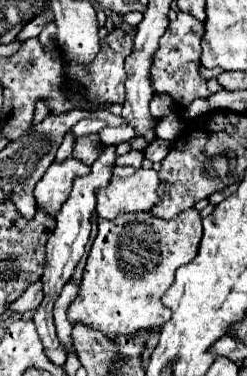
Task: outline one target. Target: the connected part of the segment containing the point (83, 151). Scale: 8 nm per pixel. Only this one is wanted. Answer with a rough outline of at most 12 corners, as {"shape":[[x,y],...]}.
{"shape":[[98,135],[74,141],[72,155],[92,165],[98,157]]}

